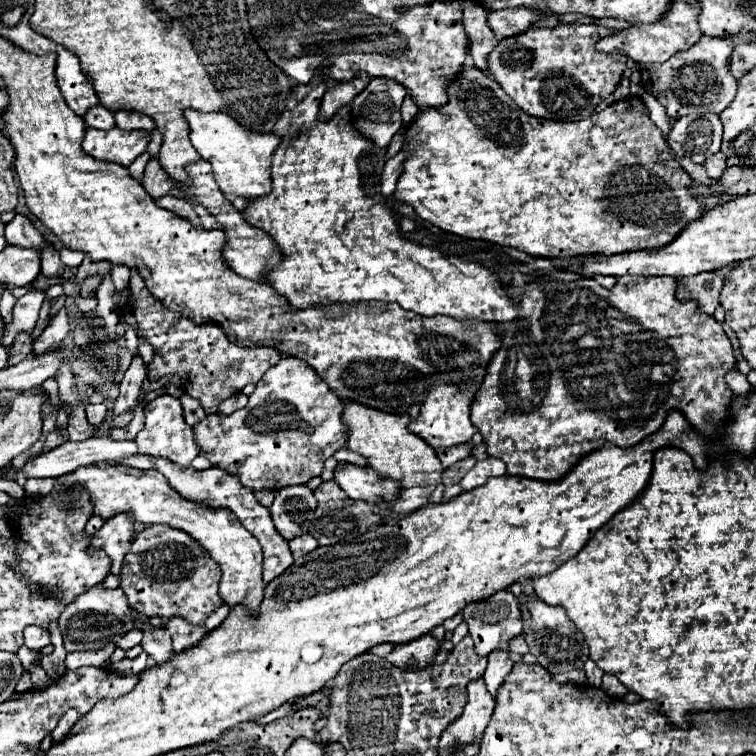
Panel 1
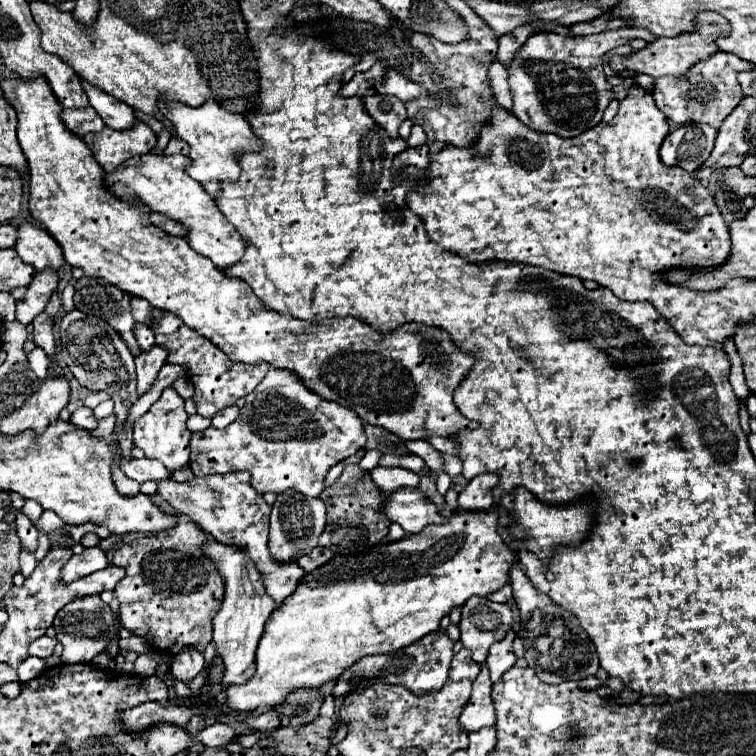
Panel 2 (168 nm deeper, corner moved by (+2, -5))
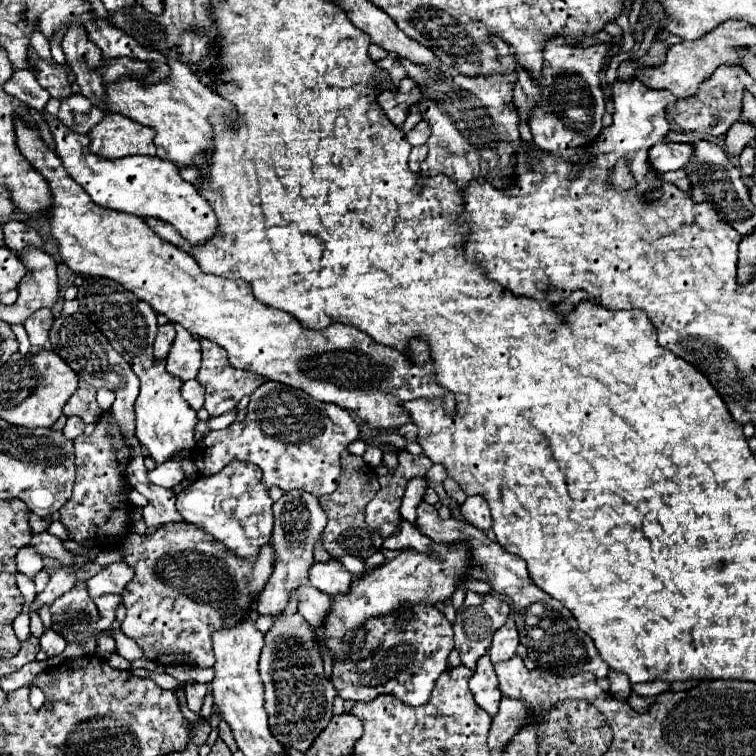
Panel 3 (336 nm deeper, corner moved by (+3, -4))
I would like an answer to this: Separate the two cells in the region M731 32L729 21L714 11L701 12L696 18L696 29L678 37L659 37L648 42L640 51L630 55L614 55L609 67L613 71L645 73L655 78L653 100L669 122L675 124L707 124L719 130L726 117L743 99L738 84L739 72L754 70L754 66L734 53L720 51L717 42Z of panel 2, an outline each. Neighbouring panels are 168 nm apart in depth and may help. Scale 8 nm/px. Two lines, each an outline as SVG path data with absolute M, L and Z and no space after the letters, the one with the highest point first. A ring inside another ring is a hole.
M714 11L701 12L696 18L696 29L693 32L683 33L673 38L656 38L649 41L644 49L630 53L630 55L616 54L611 58L609 67L617 72L629 70L636 74L645 73L645 75L654 78L663 76L684 77L697 63L708 60L709 57L715 55L720 50L716 41L727 37L730 32L730 23L725 17Z
M718 51L708 60L697 63L687 75L680 78L663 76L655 78L652 88L653 100L669 122L675 124L707 124L719 130L726 117L743 99L742 88L738 84L739 72L754 70L754 66L740 59L734 53Z

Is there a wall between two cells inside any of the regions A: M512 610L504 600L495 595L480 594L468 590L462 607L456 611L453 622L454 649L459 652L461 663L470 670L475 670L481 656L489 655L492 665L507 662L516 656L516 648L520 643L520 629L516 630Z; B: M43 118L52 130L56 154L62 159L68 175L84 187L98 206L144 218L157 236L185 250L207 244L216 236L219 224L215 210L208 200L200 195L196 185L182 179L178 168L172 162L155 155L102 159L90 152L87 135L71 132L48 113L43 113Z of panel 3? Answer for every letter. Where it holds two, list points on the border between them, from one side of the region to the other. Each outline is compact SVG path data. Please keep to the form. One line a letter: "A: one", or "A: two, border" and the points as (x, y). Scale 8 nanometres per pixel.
A: two, border (512, 617), (491, 636), (488, 653)
B: two, border (144, 218), (152, 216), (167, 221), (190, 247)

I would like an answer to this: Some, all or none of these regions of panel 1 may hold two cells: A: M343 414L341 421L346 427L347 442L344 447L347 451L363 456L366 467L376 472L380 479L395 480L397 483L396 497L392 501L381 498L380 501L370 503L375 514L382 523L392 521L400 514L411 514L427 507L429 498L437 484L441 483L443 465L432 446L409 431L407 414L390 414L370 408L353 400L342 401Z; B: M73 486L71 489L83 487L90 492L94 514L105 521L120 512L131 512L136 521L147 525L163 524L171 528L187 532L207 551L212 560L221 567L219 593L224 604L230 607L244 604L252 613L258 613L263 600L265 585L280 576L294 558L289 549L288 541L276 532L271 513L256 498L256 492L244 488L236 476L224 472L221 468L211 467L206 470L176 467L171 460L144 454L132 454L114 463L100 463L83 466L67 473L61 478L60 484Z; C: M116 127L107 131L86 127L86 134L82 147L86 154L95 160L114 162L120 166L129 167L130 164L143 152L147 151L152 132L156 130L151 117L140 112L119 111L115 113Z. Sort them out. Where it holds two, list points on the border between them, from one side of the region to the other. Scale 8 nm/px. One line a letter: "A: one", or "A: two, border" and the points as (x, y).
A: one
B: two, border (113, 463), (156, 469), (184, 497), (229, 509), (261, 548), (261, 578), (265, 583)
C: two, border (116, 127), (142, 128), (150, 135)

